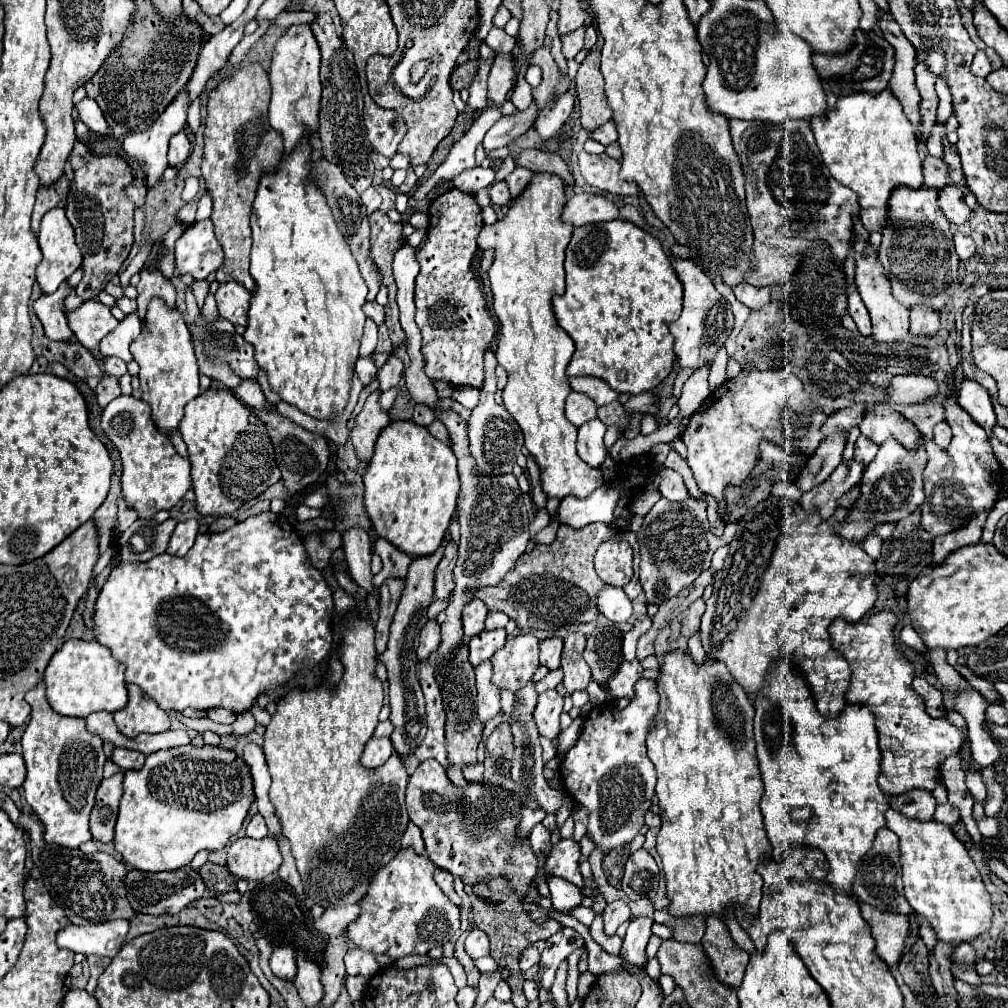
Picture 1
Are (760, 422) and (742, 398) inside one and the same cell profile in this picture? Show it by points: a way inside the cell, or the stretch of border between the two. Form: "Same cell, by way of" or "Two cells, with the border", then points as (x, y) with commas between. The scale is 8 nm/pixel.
Same cell, by way of (752, 408)

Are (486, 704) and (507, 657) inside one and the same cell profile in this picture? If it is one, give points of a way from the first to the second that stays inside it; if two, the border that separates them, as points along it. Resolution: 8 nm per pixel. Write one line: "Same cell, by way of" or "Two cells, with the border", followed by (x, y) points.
Two cells, with the border (491, 660), (493, 668), (492, 680), (493, 683), (497, 687), (499, 687), (500, 690)

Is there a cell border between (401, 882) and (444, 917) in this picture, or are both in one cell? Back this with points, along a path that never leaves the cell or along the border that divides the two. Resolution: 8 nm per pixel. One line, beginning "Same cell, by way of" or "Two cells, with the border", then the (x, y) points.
Same cell, by way of (423, 900)

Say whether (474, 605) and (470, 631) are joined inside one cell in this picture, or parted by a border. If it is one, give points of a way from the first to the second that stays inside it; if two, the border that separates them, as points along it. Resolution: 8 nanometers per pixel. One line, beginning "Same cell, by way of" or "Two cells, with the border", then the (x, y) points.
Same cell, by way of (474, 618)

